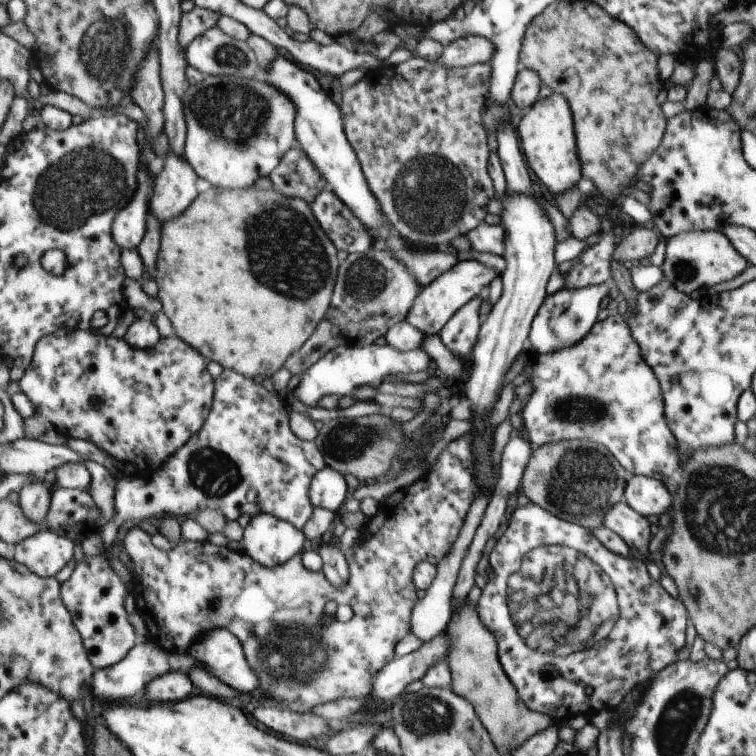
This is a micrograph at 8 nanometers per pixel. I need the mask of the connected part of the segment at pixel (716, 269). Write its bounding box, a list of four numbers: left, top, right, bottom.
[660,231,749,295]

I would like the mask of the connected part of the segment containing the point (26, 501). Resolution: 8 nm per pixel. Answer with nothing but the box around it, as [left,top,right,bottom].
[18,480,54,527]

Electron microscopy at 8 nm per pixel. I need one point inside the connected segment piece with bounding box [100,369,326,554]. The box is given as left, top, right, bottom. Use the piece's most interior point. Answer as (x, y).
(245, 460)

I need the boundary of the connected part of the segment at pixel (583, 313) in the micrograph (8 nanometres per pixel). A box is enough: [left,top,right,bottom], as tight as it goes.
[530,283,609,355]

